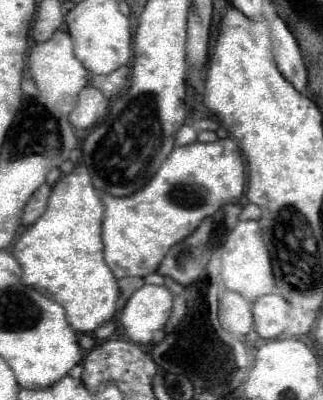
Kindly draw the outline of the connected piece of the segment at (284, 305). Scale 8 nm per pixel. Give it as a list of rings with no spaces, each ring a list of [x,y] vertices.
[[[263,295],[253,303],[255,331],[261,339],[277,339],[285,331],[289,303],[283,295]]]

